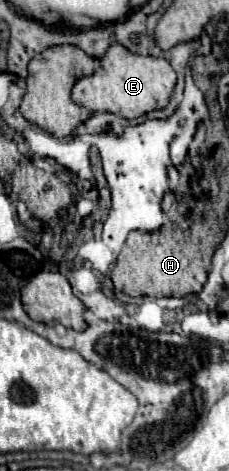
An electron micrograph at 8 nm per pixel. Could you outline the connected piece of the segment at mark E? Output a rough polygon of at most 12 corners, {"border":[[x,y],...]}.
{"border":[[113,42],[73,86],[91,112],[127,120],[167,106],[169,60]]}

